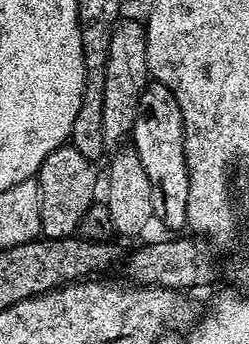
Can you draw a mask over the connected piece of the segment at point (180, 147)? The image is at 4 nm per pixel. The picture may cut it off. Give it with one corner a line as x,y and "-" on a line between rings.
147,83
140,97
138,117
132,132
132,146
140,157
140,165
144,165
144,173
148,173
148,182
152,184
154,219
171,227
174,230
171,232
181,232
178,230
187,226
186,206
190,189
190,170
184,149
184,117
180,113
180,105
176,105
172,89
162,83

